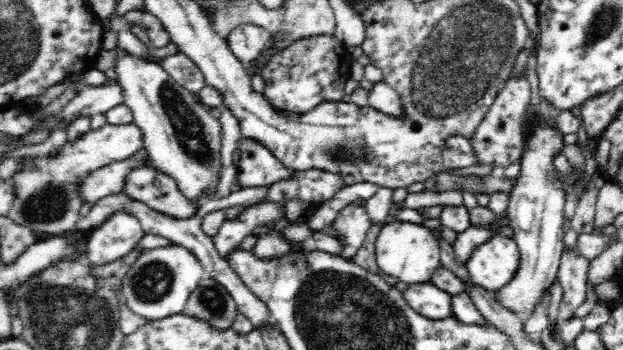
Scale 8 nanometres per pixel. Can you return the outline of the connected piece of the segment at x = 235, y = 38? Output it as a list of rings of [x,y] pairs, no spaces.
[[[249,24],[239,25],[224,35],[231,52],[244,65],[253,62],[273,41],[270,31]]]

